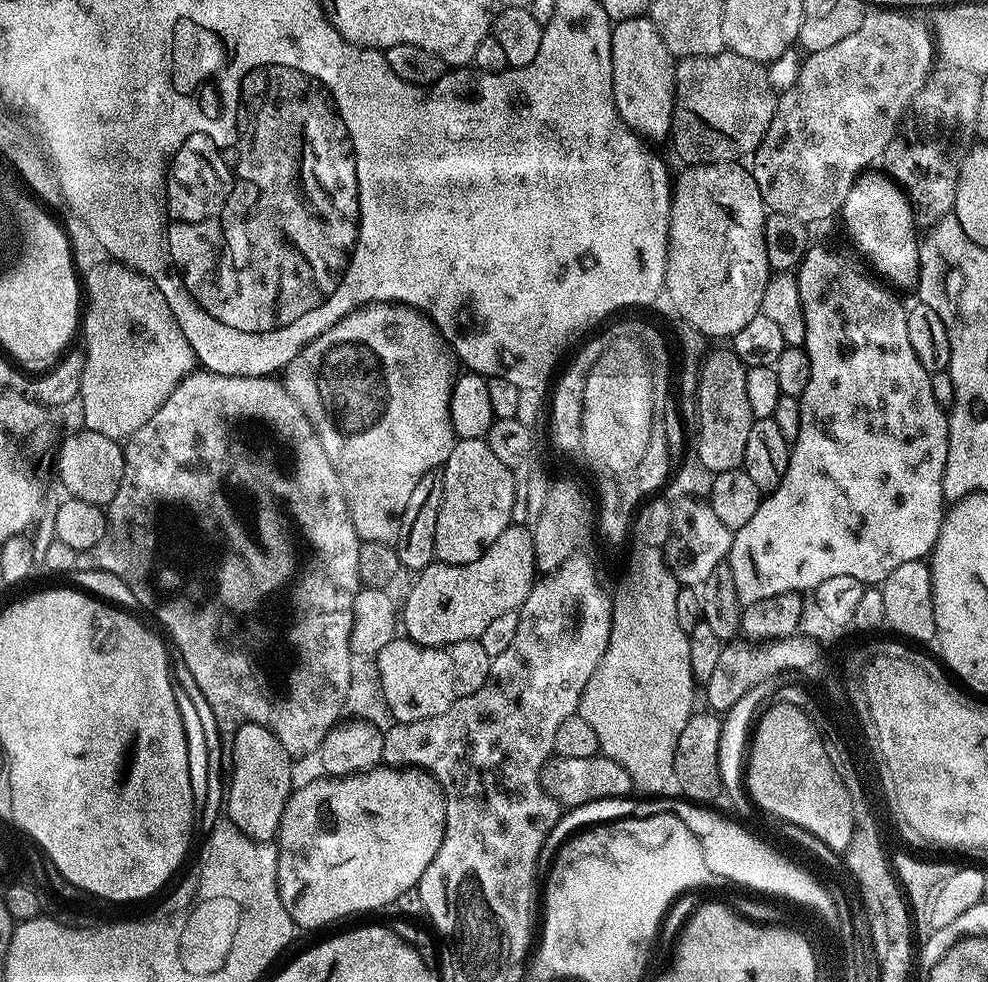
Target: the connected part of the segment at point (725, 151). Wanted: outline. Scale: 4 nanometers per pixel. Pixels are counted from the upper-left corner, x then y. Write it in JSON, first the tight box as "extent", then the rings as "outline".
{"extent":[670,50,778,165],"outline":[[[727,50],[716,56],[686,56],[676,64],[670,145],[681,165],[740,162],[754,155],[774,122],[778,99],[768,71],[757,60]]]}

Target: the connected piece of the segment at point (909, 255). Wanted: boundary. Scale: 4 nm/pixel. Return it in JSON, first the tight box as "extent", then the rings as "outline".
{"extent":[842,170,921,289],"outline":[[[868,170],[857,176],[850,186],[850,192],[846,194],[842,209],[844,228],[848,231],[853,246],[861,252],[859,255],[867,261],[870,268],[872,263],[871,271],[877,277],[883,278],[897,289],[915,289],[920,277],[921,241],[918,234],[916,238],[917,217],[914,215],[912,201],[891,176],[880,170],[872,171],[876,170]]]}

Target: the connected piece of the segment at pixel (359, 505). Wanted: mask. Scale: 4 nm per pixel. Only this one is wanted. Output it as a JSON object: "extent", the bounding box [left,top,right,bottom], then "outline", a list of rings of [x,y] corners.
{"extent":[283,304,457,544],"outline":[[[366,304],[346,314],[338,322],[334,322],[330,330],[318,334],[318,338],[311,340],[288,364],[288,367],[283,369],[284,389],[292,396],[302,410],[302,414],[310,422],[310,426],[316,431],[322,450],[326,450],[326,458],[330,458],[342,482],[342,490],[348,503],[348,513],[361,541],[373,540],[382,544],[392,544],[400,529],[400,519],[406,510],[406,502],[410,502],[410,494],[414,491],[414,486],[418,486],[418,478],[422,478],[427,472],[437,471],[450,458],[450,450],[454,450],[457,442],[450,422],[450,394],[454,379],[452,364],[454,365],[453,353],[445,344],[436,325],[432,323],[432,319],[425,316],[423,312],[419,312],[417,308],[411,308],[408,304]]]}

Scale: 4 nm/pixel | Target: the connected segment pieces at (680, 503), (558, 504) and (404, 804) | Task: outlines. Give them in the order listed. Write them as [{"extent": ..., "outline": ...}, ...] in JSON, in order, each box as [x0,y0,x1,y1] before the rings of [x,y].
[{"extent":[664,496,733,586],"outline":[[[686,496],[672,504],[672,527],[668,530],[668,542],[664,545],[664,559],[674,578],[682,586],[699,586],[710,578],[714,566],[725,563],[732,549],[733,529],[722,526],[718,514],[714,514],[707,499]]]},{"extent":[531,479,594,573],"outline":[[[553,479],[548,488],[545,502],[542,510],[534,518],[531,525],[532,541],[534,542],[534,558],[536,559],[537,569],[541,573],[553,572],[558,566],[562,566],[562,562],[566,562],[566,558],[577,555],[581,551],[580,548],[588,540],[588,535],[594,532],[594,504],[588,501],[588,496],[575,484],[572,480]]]},{"extent":[276,766,446,929],"outline":[[[377,766],[367,772],[356,772],[352,776],[328,776],[324,780],[312,780],[295,789],[288,798],[288,805],[282,814],[278,847],[276,849],[276,881],[278,894],[282,898],[282,906],[286,906],[286,914],[290,914],[297,929],[324,928],[343,916],[352,916],[355,912],[372,912],[375,908],[395,905],[398,894],[419,885],[422,874],[430,862],[434,862],[434,854],[438,854],[438,846],[442,846],[444,823],[446,822],[446,806],[444,792],[434,777],[422,768],[393,768]]]}]

